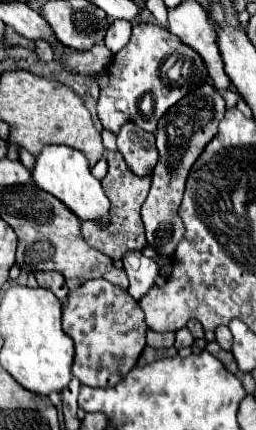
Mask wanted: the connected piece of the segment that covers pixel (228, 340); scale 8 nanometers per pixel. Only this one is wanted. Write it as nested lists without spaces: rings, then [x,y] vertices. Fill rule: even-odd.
[[[218,327],[216,329],[216,343],[224,349],[224,351],[230,351],[232,347],[232,333],[228,327]]]

